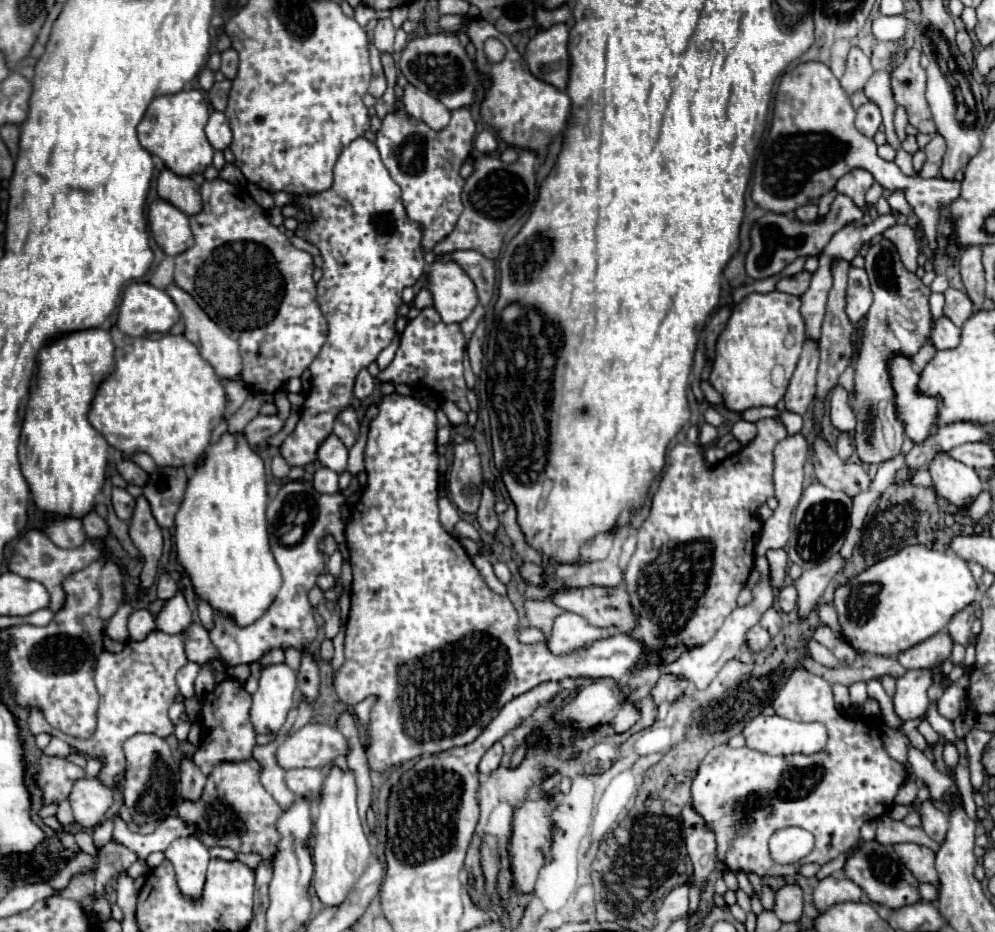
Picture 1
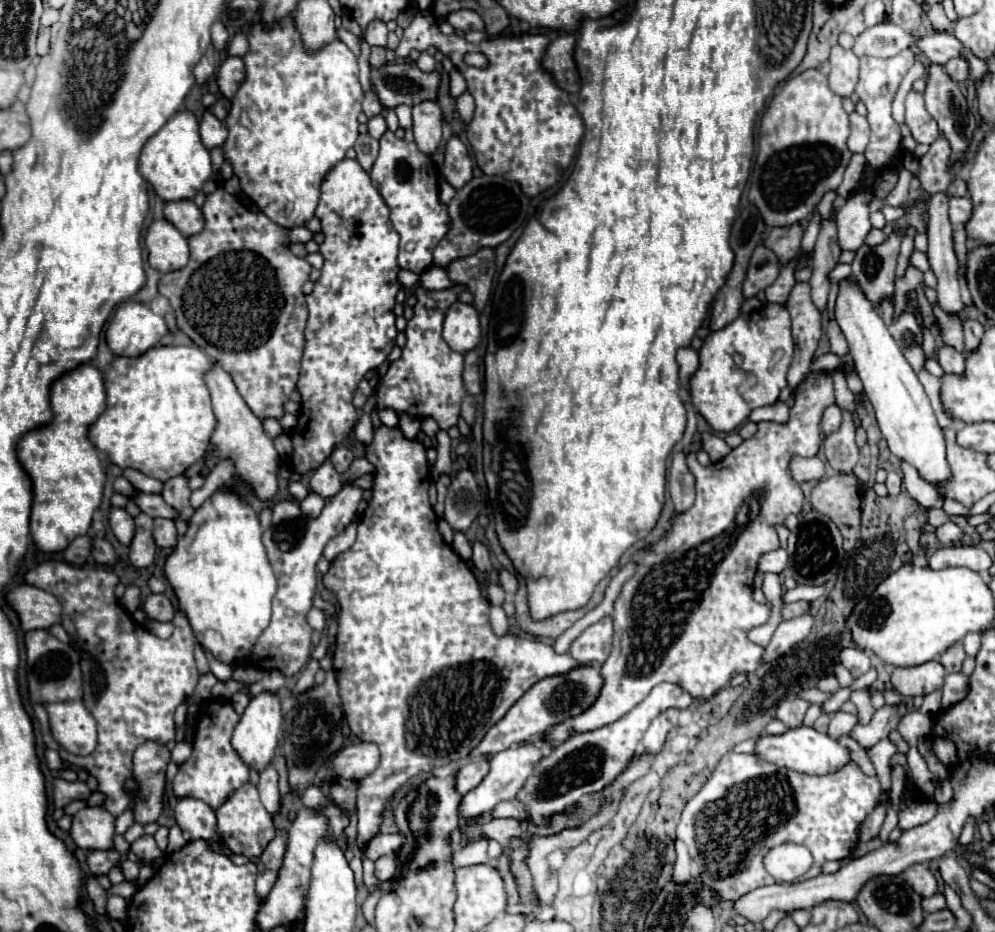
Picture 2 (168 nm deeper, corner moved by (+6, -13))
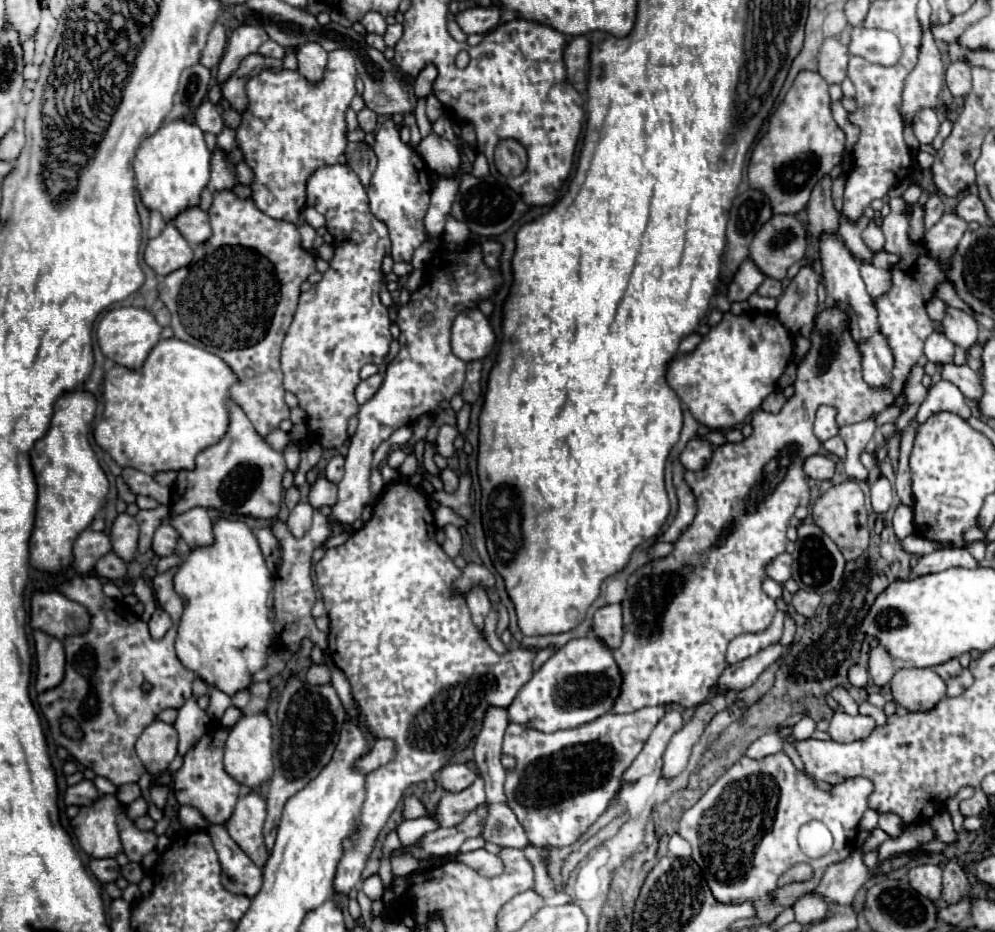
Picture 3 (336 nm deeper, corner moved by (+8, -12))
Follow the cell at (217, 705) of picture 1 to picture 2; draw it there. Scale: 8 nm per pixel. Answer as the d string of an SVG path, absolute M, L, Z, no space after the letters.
M207 707L203 713L207 717L207 733L203 737L201 733L195 733L193 753L179 765L179 773L173 779L173 791L177 797L195 797L217 809L217 805L221 805L233 789L239 789L245 781L249 781L249 767L231 745L233 731L241 719L237 711L233 707Z

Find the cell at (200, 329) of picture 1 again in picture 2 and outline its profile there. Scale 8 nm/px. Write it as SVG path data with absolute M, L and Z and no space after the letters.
M213 363L211 369L203 375L203 379L205 379L205 383L211 391L213 411L215 411L215 417L217 417L217 427L213 431L213 437L211 437L211 443L217 449L213 453L207 453L207 465L203 469L203 475L207 475L209 469L219 459L229 457L229 459L235 461L239 477L243 481L251 483L253 491L257 493L257 497L261 501L273 499L275 493L277 493L277 467L279 467L279 455L273 447L273 439L263 433L261 419L257 419L253 415L253 411L247 407L241 393L237 391L237 385L233 383L231 375L219 363Z

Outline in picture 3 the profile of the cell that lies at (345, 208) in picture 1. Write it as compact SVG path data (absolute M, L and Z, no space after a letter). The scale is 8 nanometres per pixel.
M333 164L317 168L307 180L307 206L313 206L327 218L327 230L333 234L335 256L329 262L329 270L323 274L321 282L313 284L309 292L303 292L295 318L287 330L287 336L281 346L281 370L283 386L287 392L293 392L299 400L299 406L307 412L307 428L315 432L325 448L339 448L347 440L347 422L359 412L355 400L355 388L359 384L359 370L365 364L381 364L389 352L391 344L391 320L387 308L379 300L379 282L381 282L381 260L391 250L391 240L387 226L375 216L371 216L367 192L361 186L357 174L347 164Z

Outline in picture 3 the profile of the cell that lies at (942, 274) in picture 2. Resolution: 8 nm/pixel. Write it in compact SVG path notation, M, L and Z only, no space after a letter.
M947 306L947 316L943 320L943 334L963 350L977 344L977 322L961 310Z

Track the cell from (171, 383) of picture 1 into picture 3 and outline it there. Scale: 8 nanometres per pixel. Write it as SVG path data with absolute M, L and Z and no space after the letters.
M179 338L159 340L149 352L145 364L139 370L127 370L123 366L113 366L103 380L105 410L103 418L95 426L97 444L111 454L119 466L131 466L135 470L155 474L163 470L193 470L195 456L217 444L229 426L229 388L237 384L237 374L215 354L187 344Z

